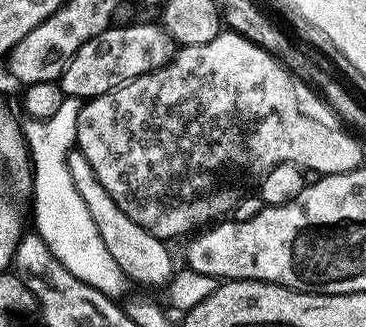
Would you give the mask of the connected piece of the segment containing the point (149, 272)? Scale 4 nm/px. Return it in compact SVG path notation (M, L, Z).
M73 148L67 154L67 167L78 195L85 201L90 219L97 225L98 235L101 236L113 260L117 262L117 266L121 268L124 279L131 281L132 278L143 286L166 287L177 270L177 265L175 266L170 252L167 251L168 243L153 236L153 232L145 232L141 224L125 216L125 212L117 207L117 202L105 191L105 186L98 180L89 160L77 148Z

